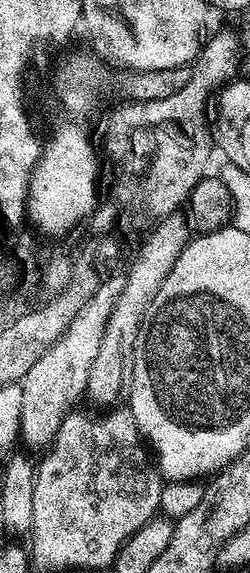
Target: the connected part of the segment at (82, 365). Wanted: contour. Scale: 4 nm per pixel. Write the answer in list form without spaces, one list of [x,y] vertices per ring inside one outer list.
[[[116,273],[107,279],[90,297],[84,308],[77,313],[68,329],[55,344],[33,364],[22,379],[23,391],[20,421],[20,442],[31,449],[44,450],[54,442],[64,417],[76,406],[77,399],[83,399],[87,390],[87,371],[97,353],[103,324],[122,291],[124,276]]]

